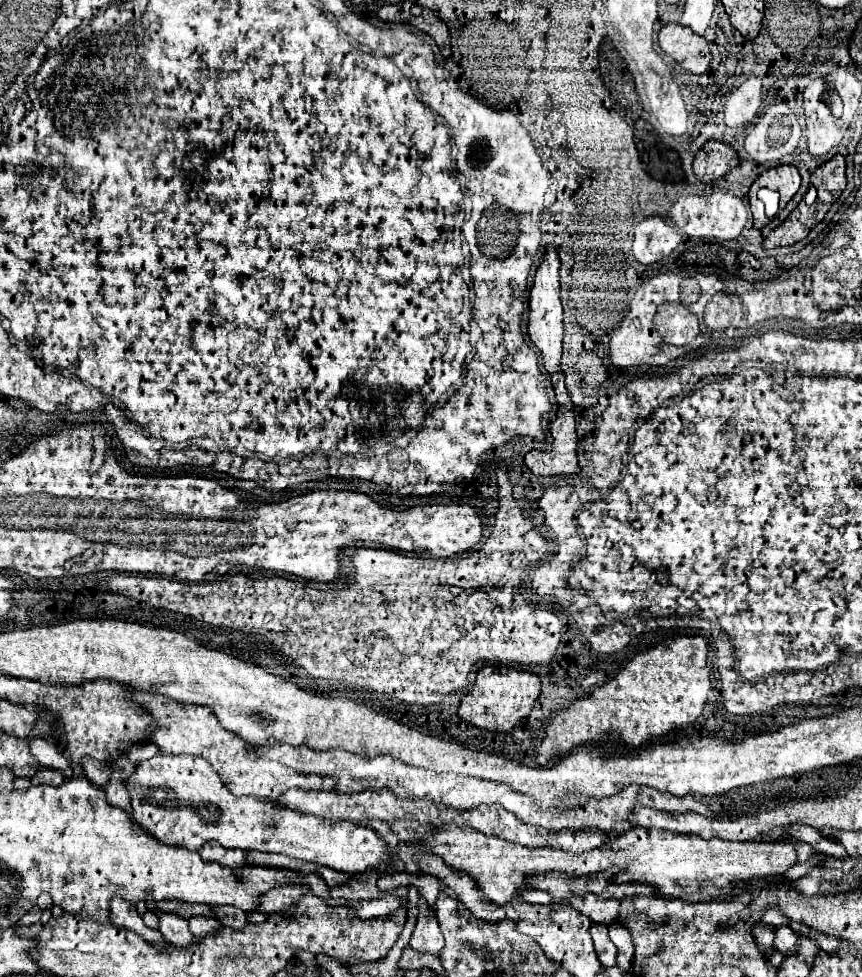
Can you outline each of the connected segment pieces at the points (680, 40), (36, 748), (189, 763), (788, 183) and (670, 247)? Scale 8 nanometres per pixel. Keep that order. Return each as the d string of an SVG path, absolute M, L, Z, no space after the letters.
M666 24L658 32L660 48L670 54L684 70L692 74L704 74L710 62L710 48L704 36L694 34L682 24Z
M36 738L32 742L32 752L36 754L36 760L40 764L44 764L46 768L58 768L64 772L64 776L72 776L72 766L70 766L70 760L66 760L58 750L56 746L48 746L46 740L42 738Z
M156 754L154 758L136 766L136 772L128 778L128 792L132 798L132 816L140 822L140 826L148 826L148 830L152 830L152 834L156 834L160 842L180 842L180 846L192 852L200 852L204 842L216 840L224 848L286 854L296 860L314 862L348 874L378 868L380 862L394 862L392 870L404 872L404 862L394 858L390 846L380 838L376 830L368 826L356 826L352 822L324 822L324 818L296 814L292 810L272 806L268 798L234 796L224 790L220 776L212 770L212 766L208 766L208 762L202 762L202 758L172 758Z
M776 166L776 168L762 172L756 178L756 182L750 186L748 200L750 200L750 208L752 208L752 216L754 216L754 228L758 228L758 230L770 222L770 218L766 218L766 214L760 214L760 200L756 198L756 192L764 186L780 192L780 208L784 208L788 204L788 200L800 188L800 174L794 166Z
M646 216L638 226L630 232L630 244L635 260L650 266L661 262L676 250L682 242L682 236L670 228L660 216Z

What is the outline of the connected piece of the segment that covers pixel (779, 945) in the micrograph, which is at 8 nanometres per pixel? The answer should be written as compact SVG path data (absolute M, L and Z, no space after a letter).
M788 924L780 926L774 930L774 948L782 954L792 954L792 950L796 946L796 938L798 938L798 934Z

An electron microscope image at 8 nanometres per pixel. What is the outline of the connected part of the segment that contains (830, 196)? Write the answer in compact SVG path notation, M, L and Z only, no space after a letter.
M836 154L828 162L824 162L812 174L812 186L818 190L818 202L830 206L846 186L846 162L842 154Z

